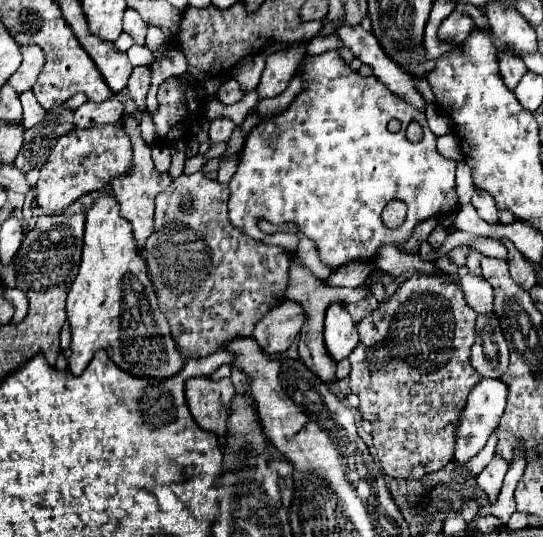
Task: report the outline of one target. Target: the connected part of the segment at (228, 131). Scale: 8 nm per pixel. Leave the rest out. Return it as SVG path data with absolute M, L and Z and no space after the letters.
M221 116L221 118L215 118L215 120L211 120L209 140L211 140L211 142L227 142L229 136L233 134L233 128L235 128L233 120L223 118L223 116Z

